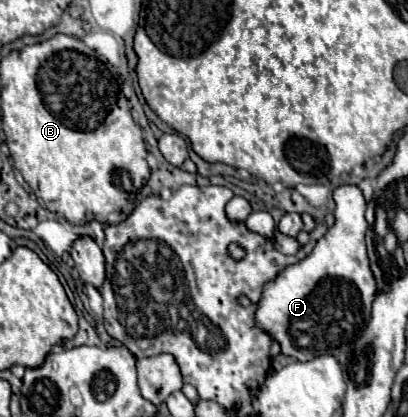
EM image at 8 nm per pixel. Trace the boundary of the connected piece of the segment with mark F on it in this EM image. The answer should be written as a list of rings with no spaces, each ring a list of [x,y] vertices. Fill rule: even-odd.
[[[354,185],[338,187],[334,191],[334,201],[334,227],[328,229],[328,233],[316,243],[314,251],[304,261],[286,267],[278,279],[266,283],[256,311],[258,327],[274,335],[282,347],[282,355],[298,361],[348,351],[364,333],[370,321],[372,301],[378,291],[364,245],[364,233],[368,229],[364,219],[366,201],[360,189]]]

